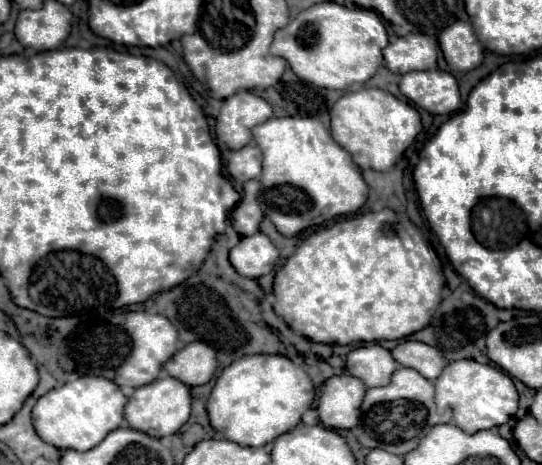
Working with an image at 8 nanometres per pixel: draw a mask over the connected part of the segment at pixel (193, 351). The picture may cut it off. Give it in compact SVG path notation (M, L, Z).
M192 342L164 362L164 370L186 386L200 386L214 376L216 354L208 344Z

